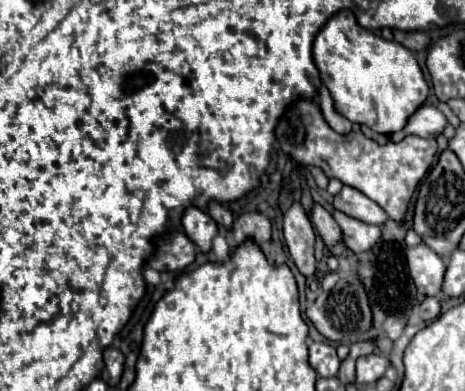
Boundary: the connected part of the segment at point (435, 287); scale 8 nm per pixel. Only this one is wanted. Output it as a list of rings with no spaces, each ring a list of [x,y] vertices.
[[[416,245],[406,249],[406,261],[418,293],[434,295],[434,297],[442,293],[442,279],[446,271],[442,257],[438,257],[426,245]]]

